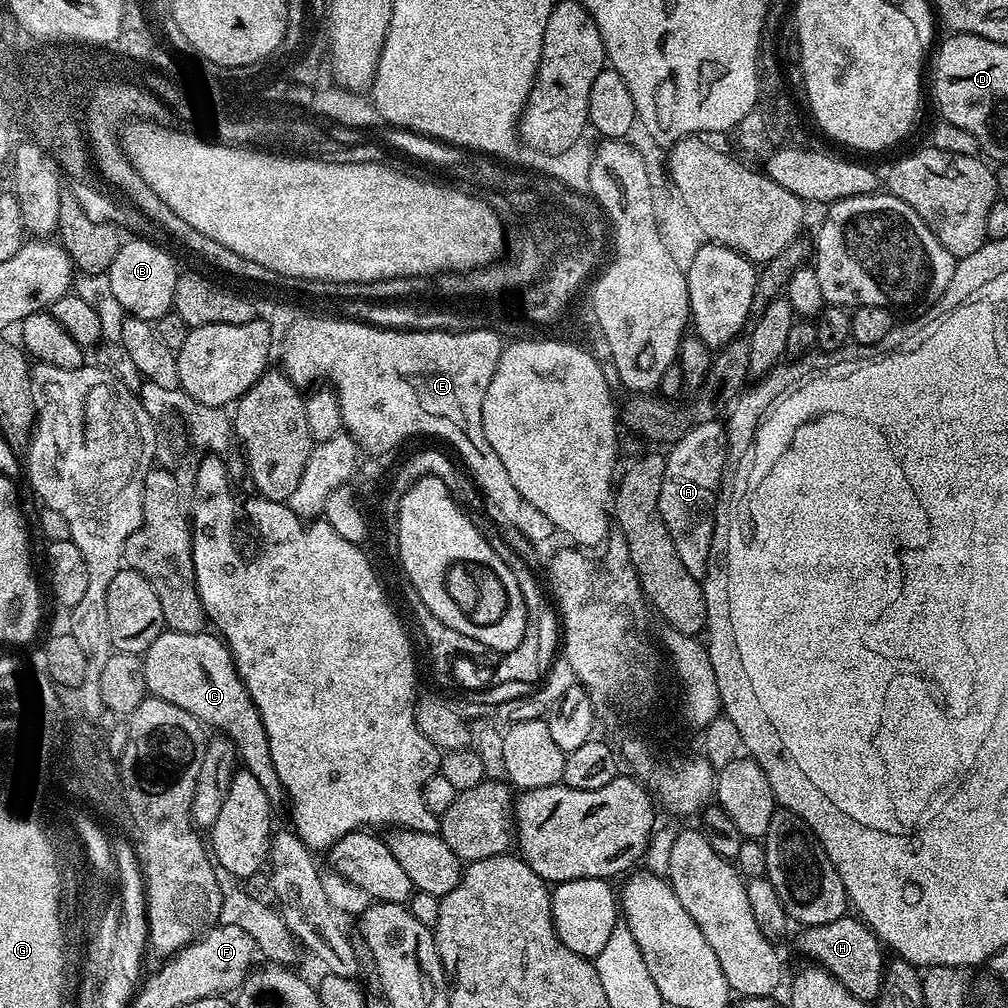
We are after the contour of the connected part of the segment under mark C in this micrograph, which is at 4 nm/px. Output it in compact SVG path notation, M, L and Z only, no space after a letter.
M163 631L143 653L144 670L148 677L149 693L166 702L174 702L174 706L182 706L184 712L189 712L193 718L212 730L219 730L236 745L236 751L243 767L258 778L262 790L266 790L266 798L273 806L285 803L284 787L278 778L278 770L274 770L274 758L270 758L270 742L266 738L264 723L260 717L260 711L256 709L252 695L246 690L244 680L238 674L236 663L232 661L232 653L228 645L219 635L211 631L195 632L194 634L182 634L181 632Z

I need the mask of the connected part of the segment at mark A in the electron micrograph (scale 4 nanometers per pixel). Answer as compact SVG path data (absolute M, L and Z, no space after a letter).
M719 419L694 426L667 449L658 510L674 542L674 550L678 550L678 558L682 558L682 566L697 578L703 578L708 572L716 525L716 497L725 470L726 428Z

